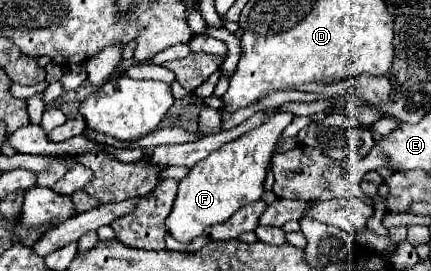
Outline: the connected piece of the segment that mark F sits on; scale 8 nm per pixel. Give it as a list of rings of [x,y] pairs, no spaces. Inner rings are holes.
[[[276,113],[268,117],[260,127],[246,135],[222,145],[206,159],[198,161],[190,173],[180,181],[174,209],[166,219],[166,227],[176,241],[188,243],[194,237],[204,235],[214,223],[222,223],[232,217],[240,207],[258,201],[264,193],[264,179],[270,169],[270,159],[282,131],[292,123],[292,113]]]

